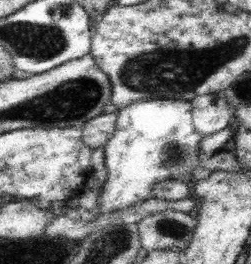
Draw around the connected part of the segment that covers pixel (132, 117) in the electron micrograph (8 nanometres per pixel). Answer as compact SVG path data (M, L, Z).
M149 99L132 103L123 109L116 111L117 123L115 132L104 145L104 161L107 167L105 182L100 184L99 198L94 204L97 205L95 217L101 213L113 213L119 209L127 209L137 205L143 199L153 198L151 187L163 179L174 179L183 181L187 185L194 183L193 171L199 168L199 143L204 135L199 134L192 123L192 103L190 100L182 99Z

